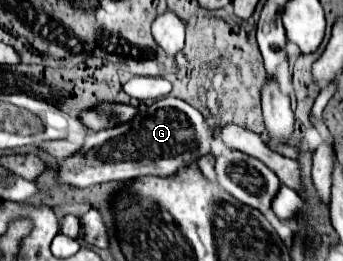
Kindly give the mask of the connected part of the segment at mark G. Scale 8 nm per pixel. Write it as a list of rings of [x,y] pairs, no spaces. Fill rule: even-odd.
[[[166,95],[150,107],[142,107],[132,121],[88,135],[80,153],[58,161],[58,183],[92,187],[104,181],[126,181],[146,175],[170,177],[178,169],[196,165],[200,157],[210,155],[212,141],[212,129],[202,113],[186,101]]]

